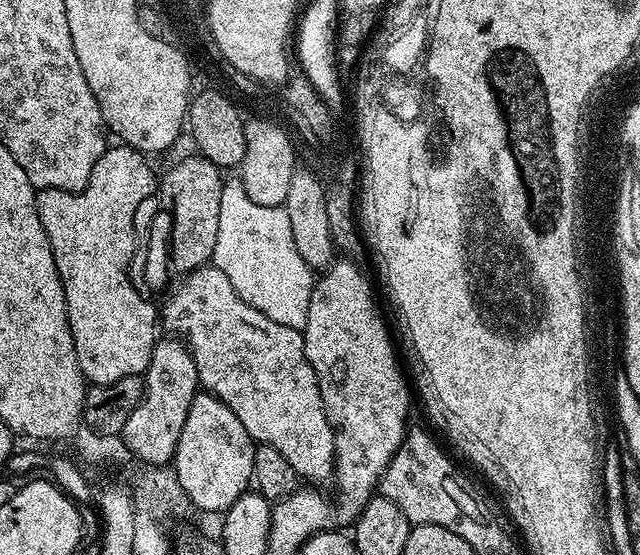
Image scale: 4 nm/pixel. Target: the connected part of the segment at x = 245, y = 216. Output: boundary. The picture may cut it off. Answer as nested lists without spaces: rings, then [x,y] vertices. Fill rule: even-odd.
[[[227,179],[220,190],[220,230],[216,233],[216,250],[213,267],[228,274],[228,282],[248,306],[260,310],[272,322],[280,326],[292,326],[301,330],[308,322],[308,306],[314,289],[315,273],[300,258],[296,242],[292,242],[292,226],[288,222],[285,207],[266,206],[254,202],[245,192],[241,179]]]

